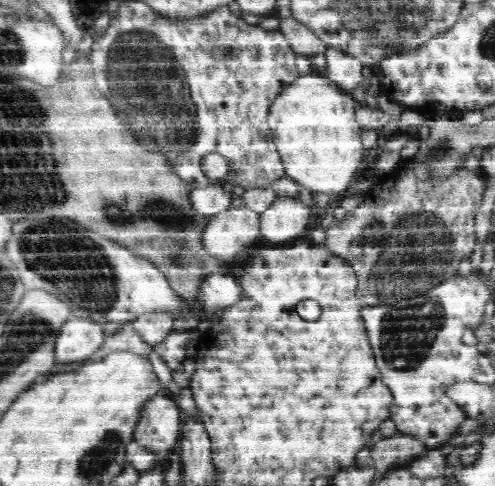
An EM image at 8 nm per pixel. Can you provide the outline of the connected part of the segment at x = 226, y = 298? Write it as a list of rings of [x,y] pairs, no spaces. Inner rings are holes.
[[[210,274],[208,282],[204,282],[204,290],[200,290],[200,300],[204,302],[204,310],[216,312],[218,308],[226,308],[232,302],[240,300],[241,288],[234,276],[224,274]]]

